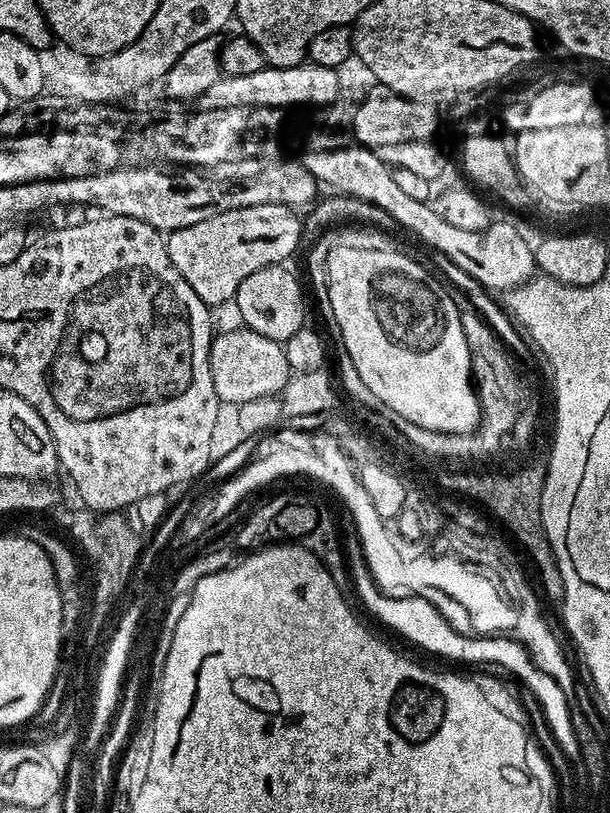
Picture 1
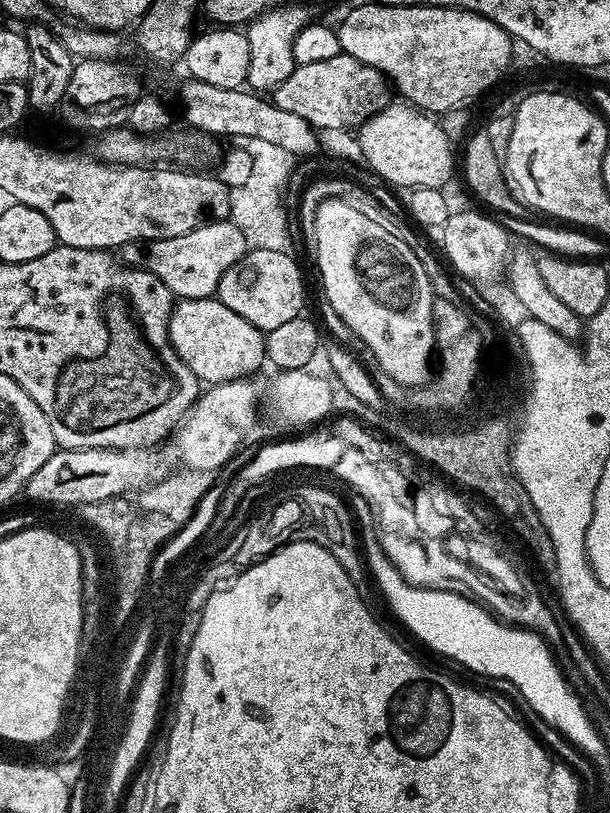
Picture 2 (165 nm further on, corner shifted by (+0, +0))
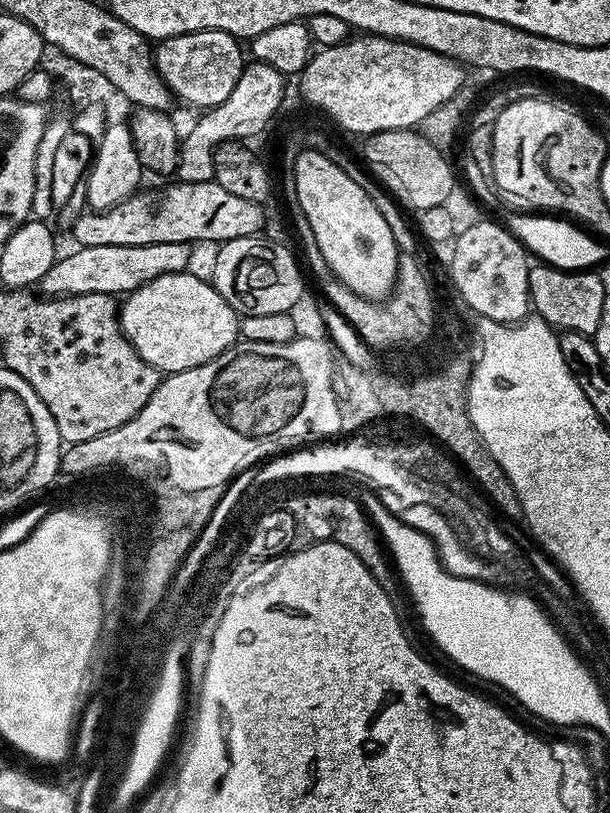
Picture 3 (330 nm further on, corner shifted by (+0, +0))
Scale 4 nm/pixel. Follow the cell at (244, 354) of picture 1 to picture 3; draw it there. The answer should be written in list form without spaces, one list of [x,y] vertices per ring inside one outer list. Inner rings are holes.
[[[185,270],[154,278],[138,290],[127,293],[125,300],[128,301],[119,305],[120,328],[124,331],[124,337],[136,347],[137,354],[147,364],[160,369],[164,374],[202,366],[235,344],[240,336],[241,317],[228,305],[226,298],[222,298],[222,294],[218,294],[218,290],[207,279],[199,280],[190,273]]]

